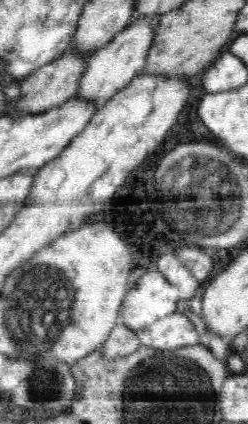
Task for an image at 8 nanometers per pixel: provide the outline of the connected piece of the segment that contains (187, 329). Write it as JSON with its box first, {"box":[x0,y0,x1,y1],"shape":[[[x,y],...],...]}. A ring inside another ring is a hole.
{"box":[136,313,202,349],"shape":[[[183,313],[168,314],[136,331],[142,345],[153,349],[180,349],[202,341],[194,324]]]}

